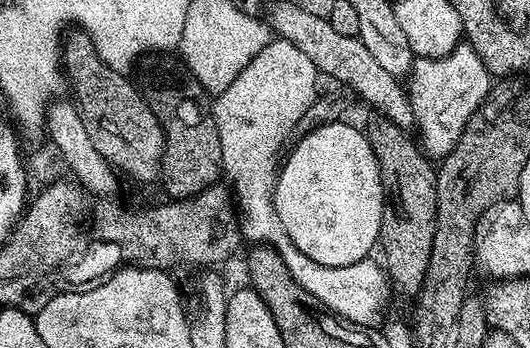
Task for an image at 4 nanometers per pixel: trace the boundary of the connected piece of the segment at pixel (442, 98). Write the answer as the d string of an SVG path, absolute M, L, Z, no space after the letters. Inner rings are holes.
M461 44L443 58L416 58L411 63L409 81L411 81L409 97L412 107L415 109L418 141L432 159L442 160L457 144L466 122L490 93L493 87L493 76L485 68L481 56L477 56L475 49L469 44Z

